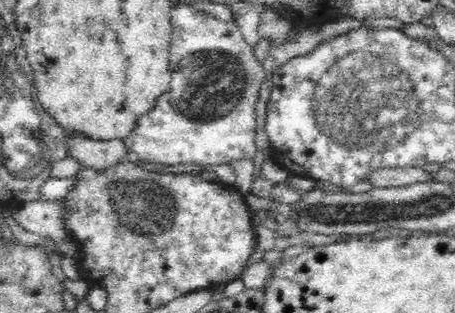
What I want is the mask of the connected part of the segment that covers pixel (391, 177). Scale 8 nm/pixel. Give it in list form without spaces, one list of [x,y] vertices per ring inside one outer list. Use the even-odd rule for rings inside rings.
[[[413,166],[383,168],[377,172],[368,172],[367,180],[375,187],[402,187],[417,182],[433,182],[435,173]]]

